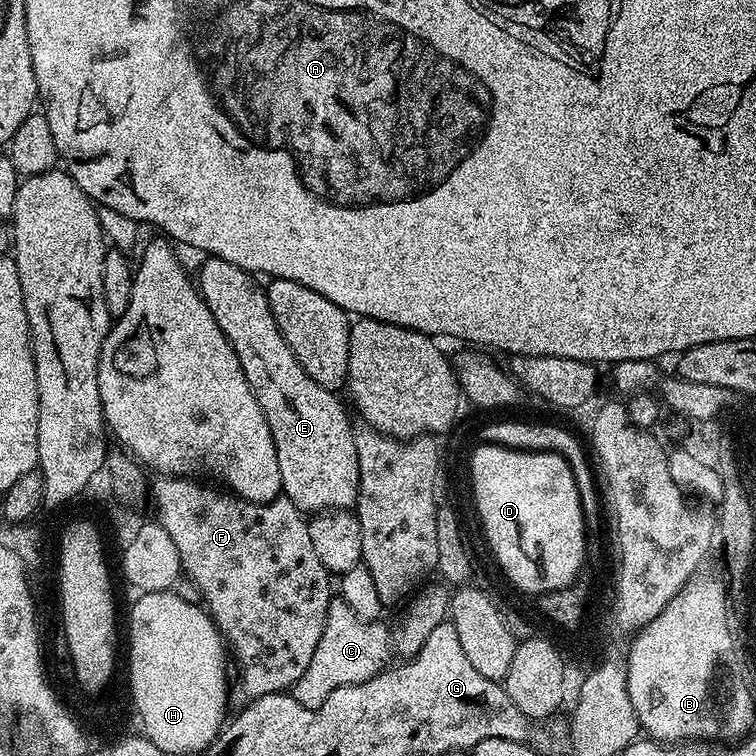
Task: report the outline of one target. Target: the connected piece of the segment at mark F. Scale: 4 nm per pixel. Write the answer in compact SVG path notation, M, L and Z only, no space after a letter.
M160 474L155 479L150 484L150 500L152 496L156 503L155 519L170 534L181 556L183 575L196 583L203 607L220 629L231 655L236 655L231 699L245 706L266 694L288 692L306 674L306 666L314 658L322 626L326 626L328 604L334 599L333 581L328 581L330 573L310 542L305 513L283 494L259 504L219 487L207 488L207 483L196 478Z

